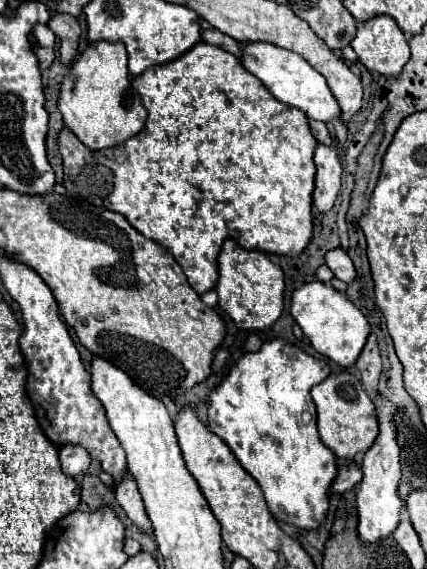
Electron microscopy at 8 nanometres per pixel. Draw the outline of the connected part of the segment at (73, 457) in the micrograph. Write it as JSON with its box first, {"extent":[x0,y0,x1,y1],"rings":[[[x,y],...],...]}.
{"extent":[60,445,92,477],"rings":[[[64,445],[60,449],[60,465],[62,471],[70,477],[78,477],[80,473],[87,471],[92,459],[83,447],[78,445]]]}

